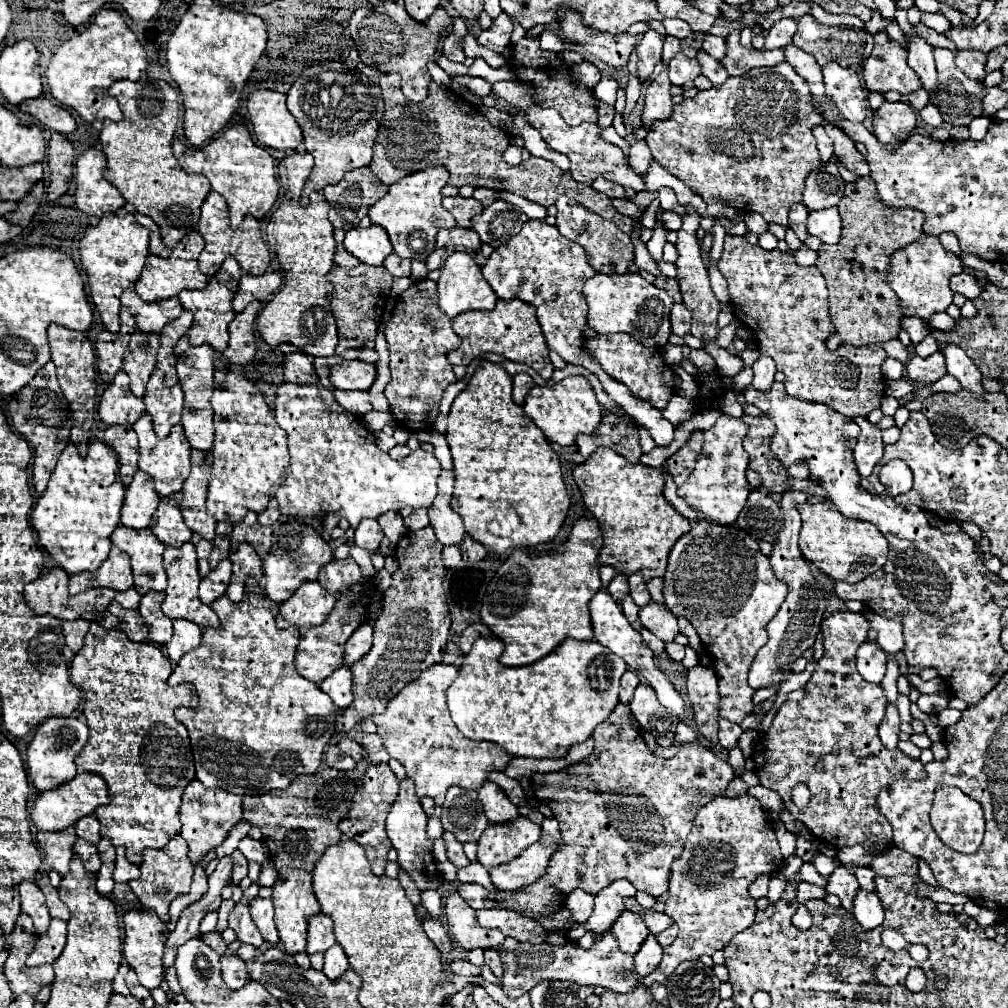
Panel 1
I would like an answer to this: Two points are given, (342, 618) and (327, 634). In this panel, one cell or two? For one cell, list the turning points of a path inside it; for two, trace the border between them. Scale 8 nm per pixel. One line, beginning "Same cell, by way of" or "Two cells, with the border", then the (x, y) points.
Same cell, by way of (334, 627)

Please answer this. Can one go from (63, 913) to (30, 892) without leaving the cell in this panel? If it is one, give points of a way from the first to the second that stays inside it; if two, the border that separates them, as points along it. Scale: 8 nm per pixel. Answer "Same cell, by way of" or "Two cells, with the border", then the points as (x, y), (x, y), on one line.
Two cells, with the border (39, 882), (38, 885), (41, 887), (41, 890), (45, 895), (47, 908), (49, 909), (52, 918)

